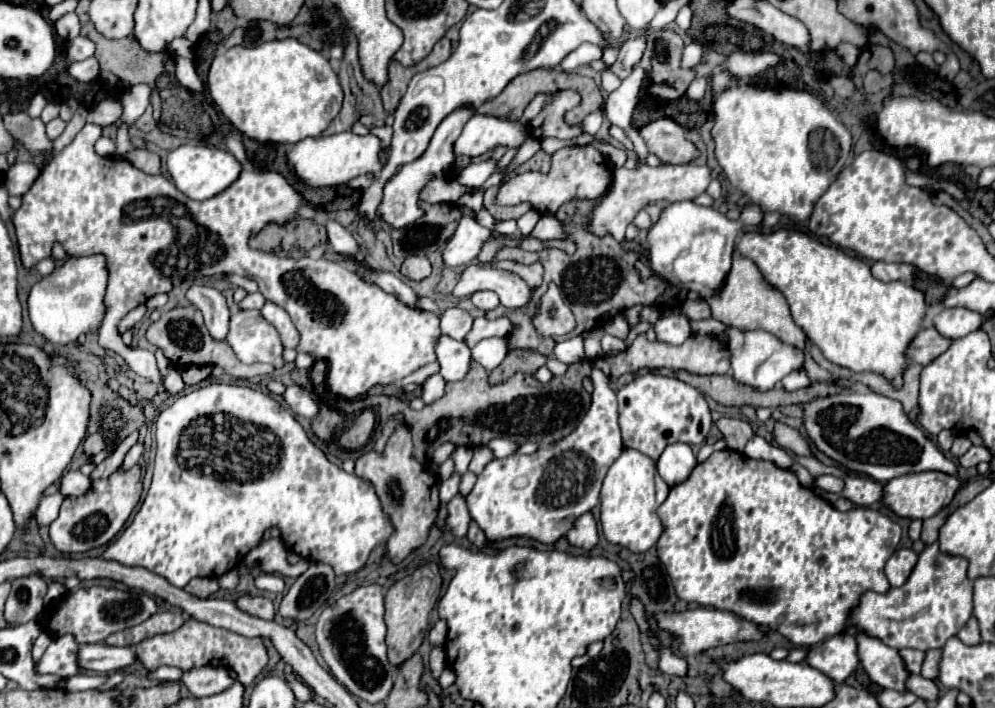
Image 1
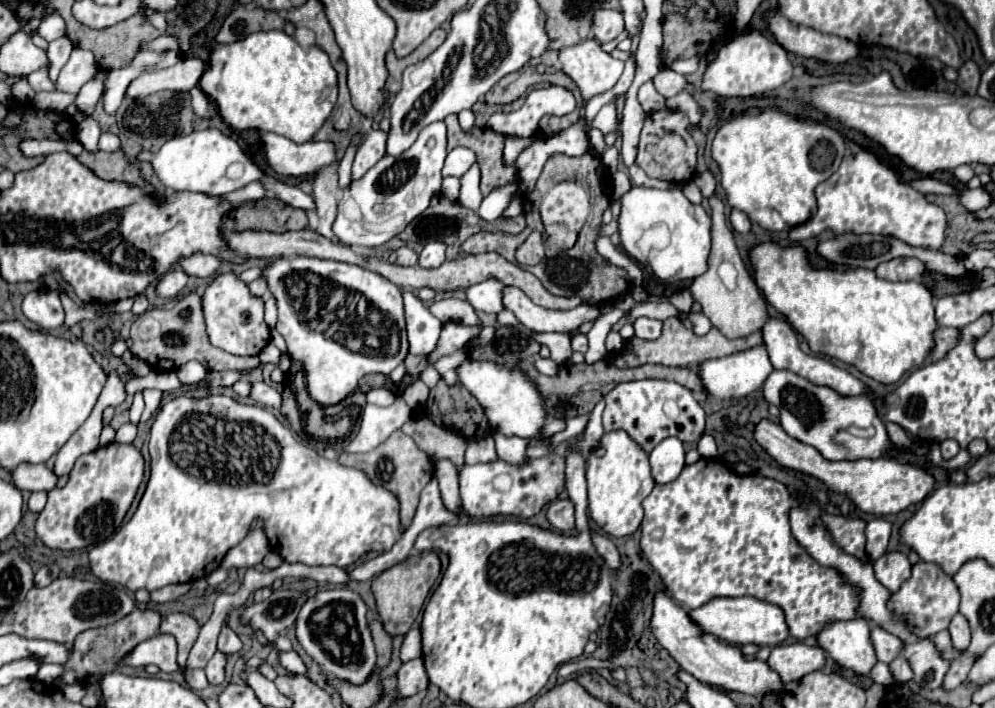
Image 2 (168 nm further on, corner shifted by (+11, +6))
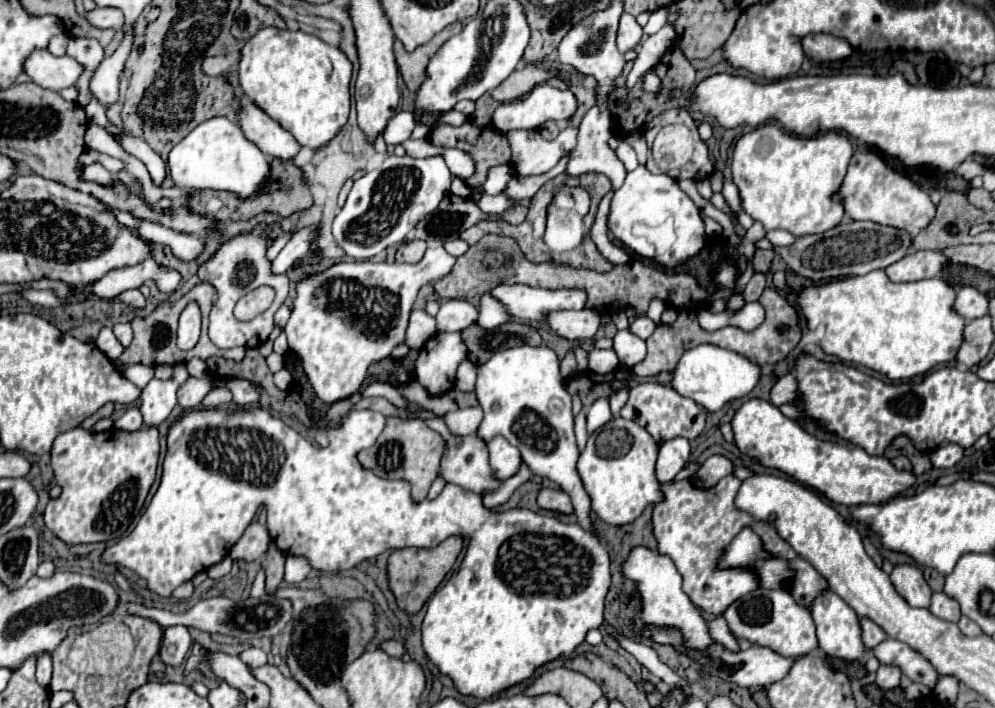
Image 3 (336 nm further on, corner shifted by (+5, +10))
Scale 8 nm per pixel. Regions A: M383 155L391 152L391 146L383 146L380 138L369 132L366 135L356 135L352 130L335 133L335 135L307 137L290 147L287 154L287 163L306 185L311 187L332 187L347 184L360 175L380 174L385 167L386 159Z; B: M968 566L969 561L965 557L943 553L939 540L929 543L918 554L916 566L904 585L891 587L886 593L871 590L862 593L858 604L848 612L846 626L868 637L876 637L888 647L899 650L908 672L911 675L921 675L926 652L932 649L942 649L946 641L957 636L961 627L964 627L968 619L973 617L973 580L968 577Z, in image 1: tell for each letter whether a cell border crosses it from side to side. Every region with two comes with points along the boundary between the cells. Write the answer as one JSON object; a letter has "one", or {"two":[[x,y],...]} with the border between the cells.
{"A":"one","B":{"two":[[899,650],[917,648],[925,652]]}}

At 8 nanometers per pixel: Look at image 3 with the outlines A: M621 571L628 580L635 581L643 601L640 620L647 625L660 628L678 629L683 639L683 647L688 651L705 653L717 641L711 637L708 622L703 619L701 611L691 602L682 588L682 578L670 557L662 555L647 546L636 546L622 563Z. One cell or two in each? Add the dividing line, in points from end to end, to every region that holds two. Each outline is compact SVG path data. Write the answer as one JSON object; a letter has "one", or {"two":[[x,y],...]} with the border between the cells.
{"A":"one"}

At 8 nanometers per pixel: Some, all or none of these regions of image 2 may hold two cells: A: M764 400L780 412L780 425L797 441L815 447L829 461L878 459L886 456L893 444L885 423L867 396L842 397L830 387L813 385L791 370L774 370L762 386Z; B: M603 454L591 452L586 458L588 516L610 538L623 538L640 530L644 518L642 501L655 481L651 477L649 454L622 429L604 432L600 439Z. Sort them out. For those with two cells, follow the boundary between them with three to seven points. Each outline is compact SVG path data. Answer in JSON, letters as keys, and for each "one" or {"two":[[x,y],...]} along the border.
{"A":"one","B":"one"}

